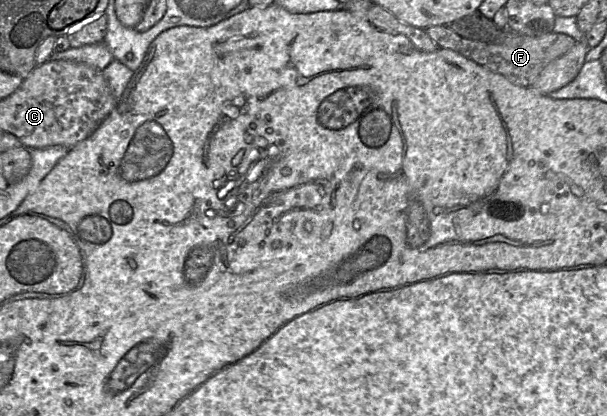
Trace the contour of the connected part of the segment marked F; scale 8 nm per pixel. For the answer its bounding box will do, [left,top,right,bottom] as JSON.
[425,26,576,87]

